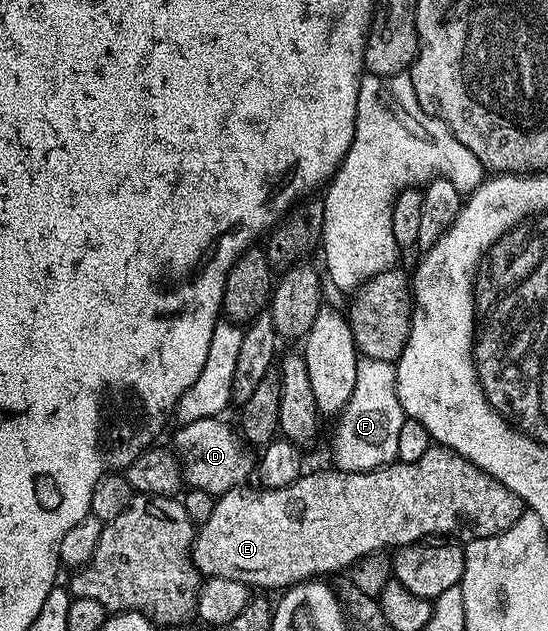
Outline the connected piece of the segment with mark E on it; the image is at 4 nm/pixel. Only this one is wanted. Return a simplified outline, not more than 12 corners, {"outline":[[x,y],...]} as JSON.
{"outline":[[452,447],[237,486],[202,575],[277,591],[527,510]]}

